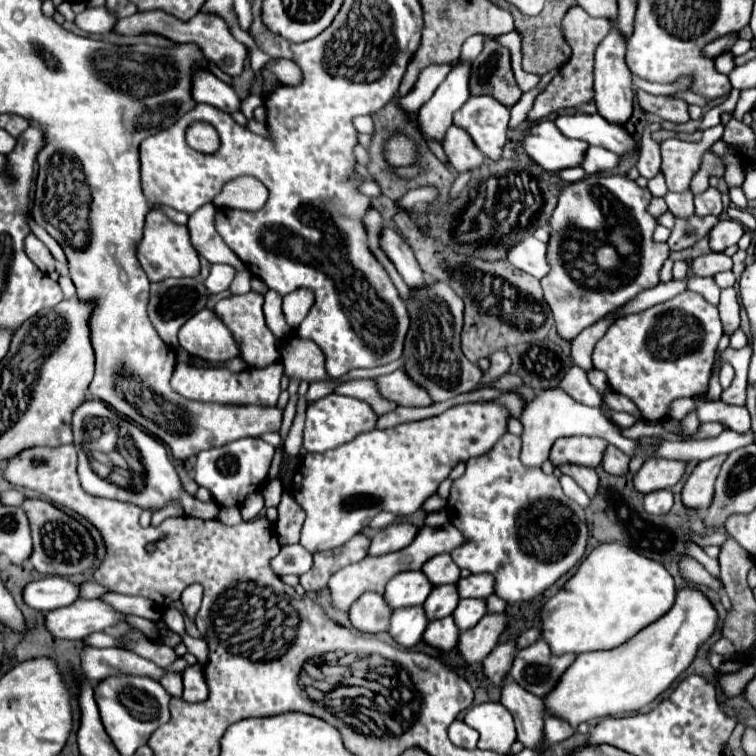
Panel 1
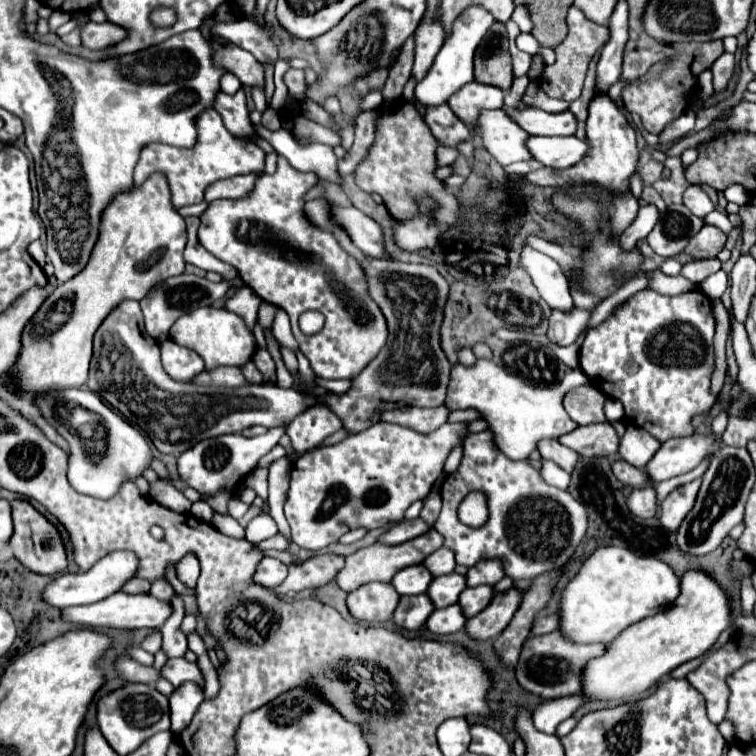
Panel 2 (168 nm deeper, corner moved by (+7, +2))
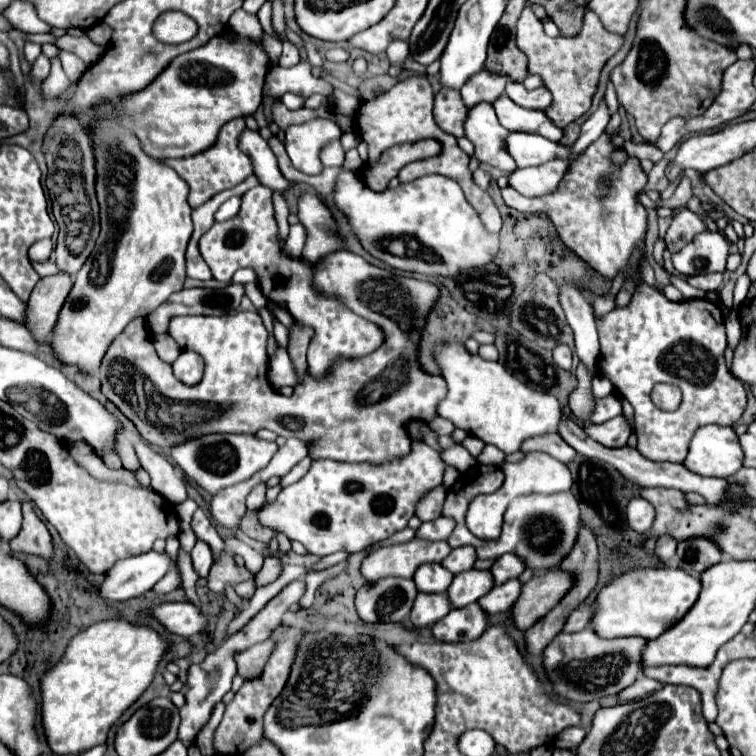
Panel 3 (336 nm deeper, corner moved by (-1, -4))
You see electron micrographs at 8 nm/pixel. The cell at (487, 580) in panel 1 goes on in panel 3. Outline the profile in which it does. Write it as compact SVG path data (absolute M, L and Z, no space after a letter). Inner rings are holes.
M504 554L498 560L494 560L490 572L494 576L494 584L504 584L512 578L518 578L524 572L524 562L516 554Z

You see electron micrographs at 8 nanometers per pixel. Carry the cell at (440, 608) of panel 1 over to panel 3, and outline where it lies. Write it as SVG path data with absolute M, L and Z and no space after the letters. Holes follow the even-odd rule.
M468 570L464 574L454 576L446 594L450 598L452 608L460 608L482 598L486 592L492 590L492 586L494 586L494 580L488 574L488 570Z

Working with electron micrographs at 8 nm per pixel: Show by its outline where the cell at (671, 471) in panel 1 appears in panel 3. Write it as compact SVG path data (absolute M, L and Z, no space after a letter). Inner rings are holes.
M704 426L690 442L684 466L700 476L728 478L742 468L738 436L730 426Z

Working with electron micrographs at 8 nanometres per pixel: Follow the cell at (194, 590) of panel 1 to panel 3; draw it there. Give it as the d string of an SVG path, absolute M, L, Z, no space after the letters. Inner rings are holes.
M198 540L192 550L192 566L200 578L208 576L208 570L212 566L212 552L210 552L208 544L202 540Z

